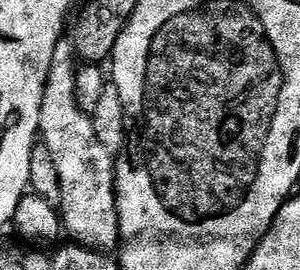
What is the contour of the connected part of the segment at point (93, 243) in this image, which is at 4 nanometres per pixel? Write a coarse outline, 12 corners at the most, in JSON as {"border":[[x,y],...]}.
{"border":[[61,37],[39,138],[59,172],[64,233],[113,252],[115,158],[76,102],[79,59]]}

